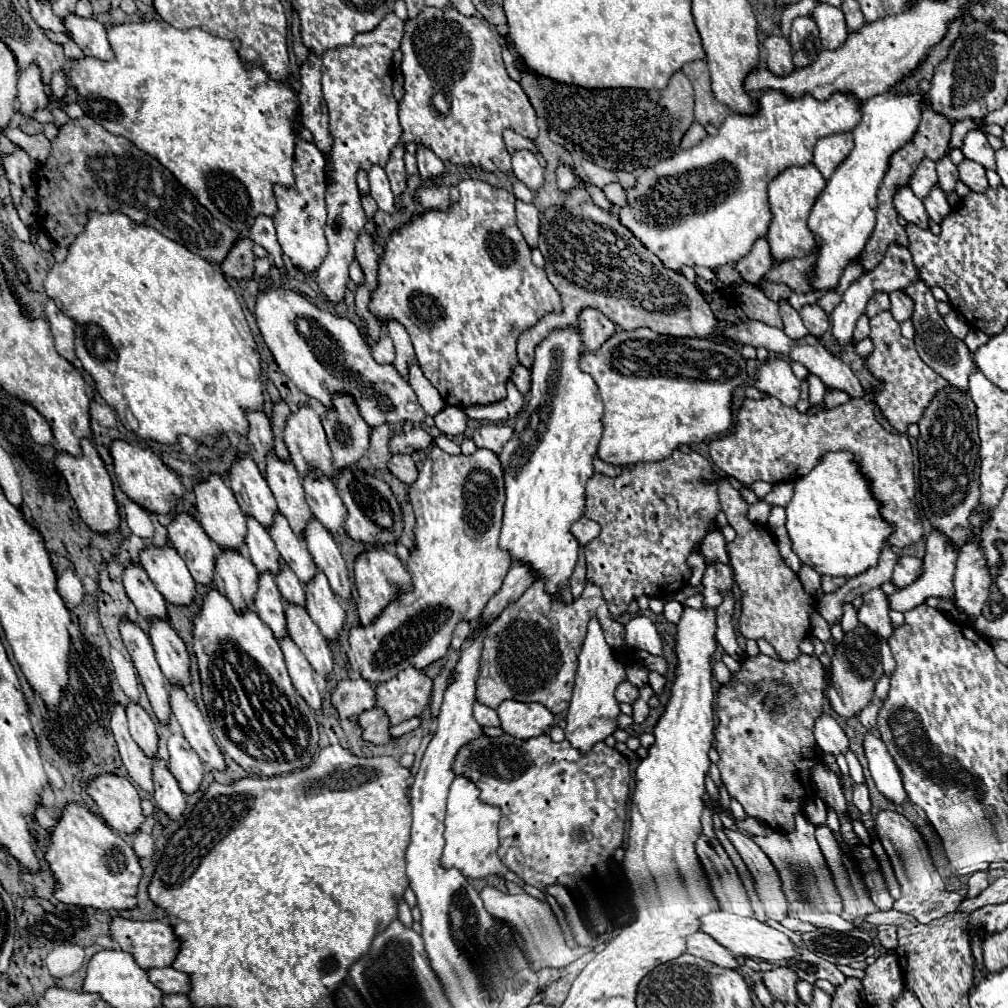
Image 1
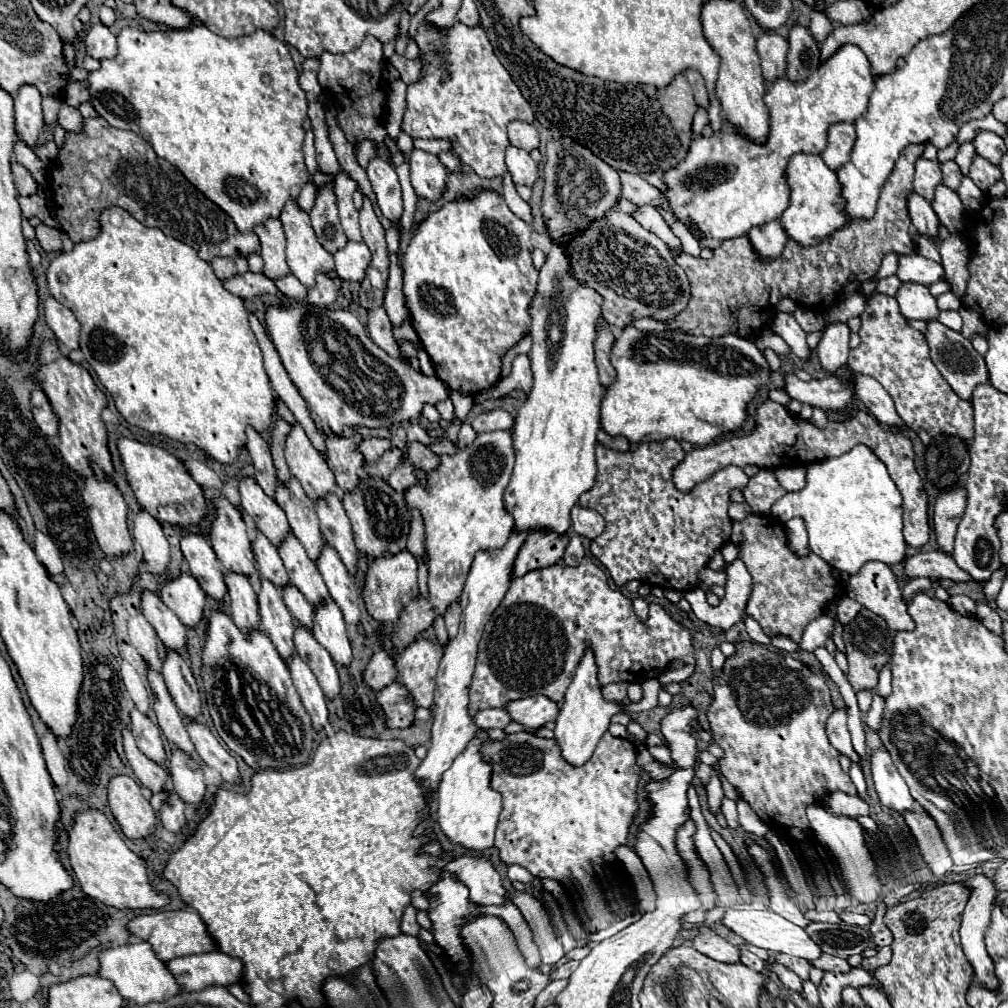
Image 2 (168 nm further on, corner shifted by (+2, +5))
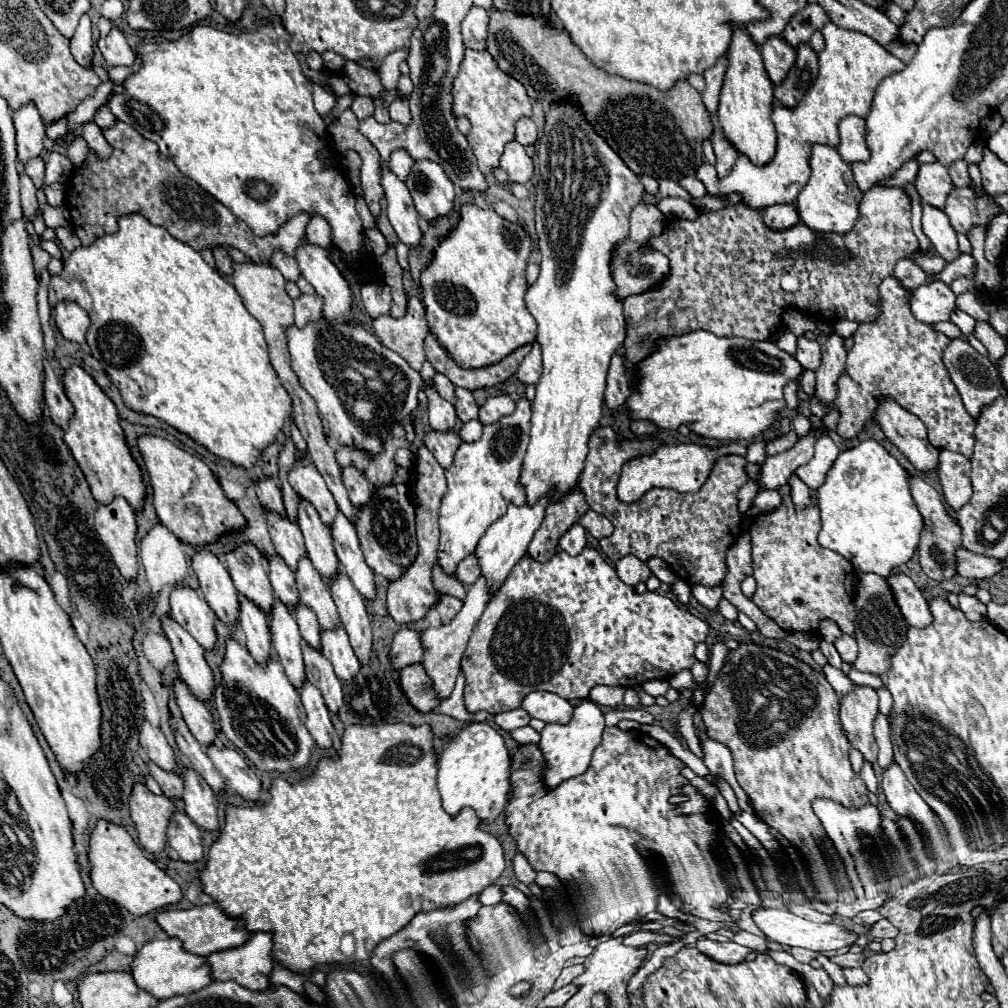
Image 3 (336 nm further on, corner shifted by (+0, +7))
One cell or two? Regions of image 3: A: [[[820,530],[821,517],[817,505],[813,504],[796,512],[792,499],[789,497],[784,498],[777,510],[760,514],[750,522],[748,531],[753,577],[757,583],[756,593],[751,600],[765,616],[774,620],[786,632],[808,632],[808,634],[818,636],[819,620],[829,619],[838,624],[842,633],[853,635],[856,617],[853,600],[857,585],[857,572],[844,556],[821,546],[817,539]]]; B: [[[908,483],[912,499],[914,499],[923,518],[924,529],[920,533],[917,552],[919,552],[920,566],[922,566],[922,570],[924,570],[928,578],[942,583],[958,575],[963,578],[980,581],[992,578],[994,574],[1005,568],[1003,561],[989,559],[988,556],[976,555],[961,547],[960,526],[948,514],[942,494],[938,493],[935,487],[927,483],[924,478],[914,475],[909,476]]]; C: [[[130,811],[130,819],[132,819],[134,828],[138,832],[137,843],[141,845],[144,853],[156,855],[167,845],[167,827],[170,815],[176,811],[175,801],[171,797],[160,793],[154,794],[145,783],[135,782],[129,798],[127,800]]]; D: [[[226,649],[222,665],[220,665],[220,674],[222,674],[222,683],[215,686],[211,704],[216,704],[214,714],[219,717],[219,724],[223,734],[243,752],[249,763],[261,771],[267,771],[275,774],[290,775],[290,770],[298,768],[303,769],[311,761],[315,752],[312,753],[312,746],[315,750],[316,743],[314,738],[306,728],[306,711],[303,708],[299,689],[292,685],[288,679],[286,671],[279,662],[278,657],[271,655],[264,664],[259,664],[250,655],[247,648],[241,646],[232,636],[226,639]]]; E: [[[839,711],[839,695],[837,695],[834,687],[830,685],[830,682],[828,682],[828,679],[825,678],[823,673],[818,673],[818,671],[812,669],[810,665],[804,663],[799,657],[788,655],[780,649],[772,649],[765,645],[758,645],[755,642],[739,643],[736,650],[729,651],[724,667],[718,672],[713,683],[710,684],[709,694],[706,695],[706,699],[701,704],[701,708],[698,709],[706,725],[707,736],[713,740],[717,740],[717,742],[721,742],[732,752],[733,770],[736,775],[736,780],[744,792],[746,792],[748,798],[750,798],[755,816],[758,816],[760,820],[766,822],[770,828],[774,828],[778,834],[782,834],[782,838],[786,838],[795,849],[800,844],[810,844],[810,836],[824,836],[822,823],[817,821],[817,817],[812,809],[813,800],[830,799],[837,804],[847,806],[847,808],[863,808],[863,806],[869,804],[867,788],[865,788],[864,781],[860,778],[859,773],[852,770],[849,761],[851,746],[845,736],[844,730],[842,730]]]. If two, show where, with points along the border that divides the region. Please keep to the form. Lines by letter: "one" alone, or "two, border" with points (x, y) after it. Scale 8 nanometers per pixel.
A: one
B: two, border (960, 547), (954, 552), (955, 572), (957, 574)
C: one
D: one
E: one

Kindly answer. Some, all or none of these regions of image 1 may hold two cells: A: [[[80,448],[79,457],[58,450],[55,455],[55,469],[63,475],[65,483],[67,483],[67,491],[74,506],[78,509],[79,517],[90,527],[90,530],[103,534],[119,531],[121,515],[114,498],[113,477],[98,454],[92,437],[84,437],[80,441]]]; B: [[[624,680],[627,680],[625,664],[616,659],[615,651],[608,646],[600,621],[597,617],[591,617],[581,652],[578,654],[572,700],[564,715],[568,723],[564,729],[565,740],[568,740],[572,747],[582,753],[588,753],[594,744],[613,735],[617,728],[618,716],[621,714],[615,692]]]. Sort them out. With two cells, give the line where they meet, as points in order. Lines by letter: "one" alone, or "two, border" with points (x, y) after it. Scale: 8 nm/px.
A: one
B: one

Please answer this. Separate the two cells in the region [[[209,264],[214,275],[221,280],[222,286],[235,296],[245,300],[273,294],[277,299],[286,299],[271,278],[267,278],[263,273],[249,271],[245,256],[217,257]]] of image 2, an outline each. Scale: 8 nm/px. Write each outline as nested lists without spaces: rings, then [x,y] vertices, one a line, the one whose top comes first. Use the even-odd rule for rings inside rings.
[[[245,256],[217,257],[213,258],[209,264],[212,266],[214,275],[221,281],[249,272]]]
[[[246,272],[227,280],[222,280],[222,286],[231,294],[240,296],[242,299],[251,299],[252,297],[264,296],[264,294],[273,294],[277,299],[285,300],[286,297],[280,291],[271,278],[267,278],[263,273]]]

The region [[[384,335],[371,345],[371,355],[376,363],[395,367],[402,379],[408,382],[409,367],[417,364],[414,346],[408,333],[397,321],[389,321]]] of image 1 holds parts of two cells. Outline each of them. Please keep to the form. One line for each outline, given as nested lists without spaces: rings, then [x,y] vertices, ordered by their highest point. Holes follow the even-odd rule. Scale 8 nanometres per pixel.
[[[389,321],[385,328],[385,333],[390,336],[395,348],[395,359],[391,365],[398,371],[400,377],[408,382],[409,367],[412,364],[417,364],[412,341],[405,327],[401,323],[397,323],[397,321]]]
[[[384,334],[377,343],[371,345],[371,355],[376,363],[391,365],[395,359],[395,348],[390,336]]]

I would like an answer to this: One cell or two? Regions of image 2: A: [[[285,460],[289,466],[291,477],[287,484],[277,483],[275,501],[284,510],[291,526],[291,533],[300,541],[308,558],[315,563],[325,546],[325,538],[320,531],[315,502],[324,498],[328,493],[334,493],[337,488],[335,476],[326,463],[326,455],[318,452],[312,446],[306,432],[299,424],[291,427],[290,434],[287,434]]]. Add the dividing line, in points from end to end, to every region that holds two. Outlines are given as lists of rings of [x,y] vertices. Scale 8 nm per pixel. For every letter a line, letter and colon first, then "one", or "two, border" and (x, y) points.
A: two, border (291, 477), (297, 480), (305, 494), (314, 502)

